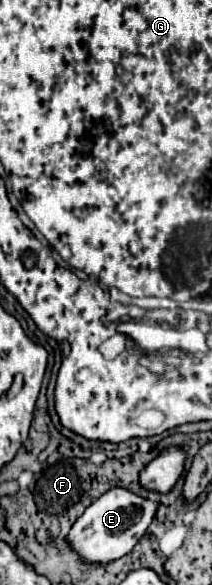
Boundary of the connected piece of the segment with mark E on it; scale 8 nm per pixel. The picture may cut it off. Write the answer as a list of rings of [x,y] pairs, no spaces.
[[[112,488],[106,494],[102,494],[96,502],[92,502],[84,510],[84,514],[72,524],[66,542],[78,554],[80,562],[104,566],[112,560],[126,556],[138,544],[138,540],[144,536],[146,528],[150,526],[156,510],[158,510],[156,502],[132,494],[126,488]]]

